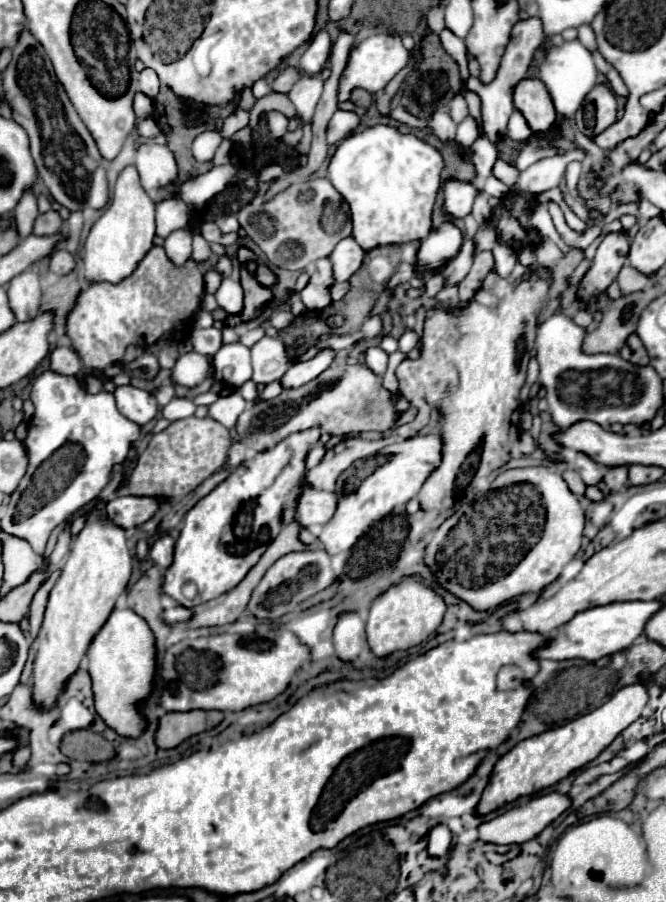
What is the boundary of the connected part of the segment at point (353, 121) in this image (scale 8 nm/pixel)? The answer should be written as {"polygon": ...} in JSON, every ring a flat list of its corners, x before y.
{"polygon":[[336,111,328,123,328,143,340,143,350,135,354,129,358,129,360,117,354,111]]}

